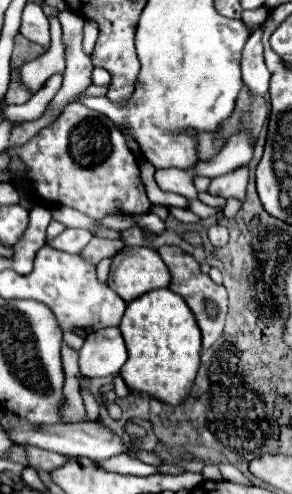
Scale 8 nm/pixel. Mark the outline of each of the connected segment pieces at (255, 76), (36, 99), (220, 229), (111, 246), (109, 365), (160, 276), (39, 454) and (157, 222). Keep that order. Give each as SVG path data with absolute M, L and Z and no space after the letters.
M259 26L247 40L243 48L243 60L241 60L241 72L243 72L243 82L253 98L265 96L269 90L269 70L263 62L263 26Z
M53 74L45 84L43 88L33 94L25 104L19 104L19 106L7 106L5 108L5 118L9 120L19 120L19 122L27 122L27 120L37 120L43 116L49 100L55 96L55 92L61 88L61 82L63 82L63 74Z
M215 224L207 230L207 236L209 236L209 242L213 244L213 248L223 248L227 242L229 242L229 232L225 226L221 224Z
M93 238L93 240L79 252L79 256L81 256L83 260L87 260L89 264L97 266L103 258L111 258L121 246L123 246L121 240L111 242L111 240L103 240L103 238Z
M103 328L87 334L79 350L79 370L85 378L115 376L127 360L127 350L119 328Z
M123 246L113 256L109 288L125 302L139 298L155 288L169 286L171 274L159 254L145 246Z
M29 445L25 446L25 450L29 459L29 466L36 471L53 471L61 464L65 464L65 460L67 460L61 454Z
M151 212L133 216L133 222L135 222L137 228L141 228L141 230L149 230L149 232L153 232L153 234L163 234L163 232L165 232L165 222L163 222L159 216L151 214Z

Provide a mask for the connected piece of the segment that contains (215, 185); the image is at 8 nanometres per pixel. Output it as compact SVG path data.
M241 166L229 174L213 178L209 186L209 194L223 196L223 198L237 198L239 202L243 202L247 180L249 180L249 168Z

